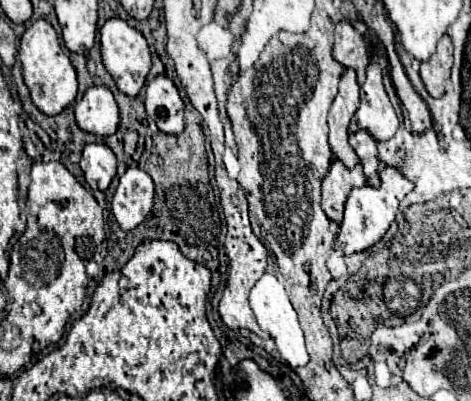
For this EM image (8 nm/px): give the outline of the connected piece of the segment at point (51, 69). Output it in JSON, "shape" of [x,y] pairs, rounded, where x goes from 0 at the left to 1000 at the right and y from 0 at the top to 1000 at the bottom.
{"shape":[[[93,45],[72,50],[55,80],[42,95],[42,125],[38,125],[42,155],[47,155],[47,185],[51,204],[64,219],[72,259],[102,289],[127,284],[149,254],[157,254],[161,229],[166,229],[166,200],[161,200],[161,175],[144,140],[132,130],[132,115],[123,105],[123,85],[110,70],[106,55]]]}

